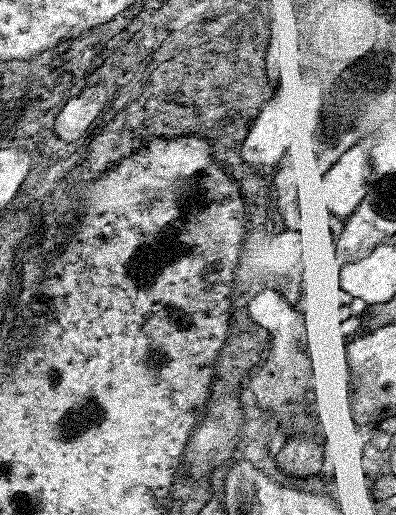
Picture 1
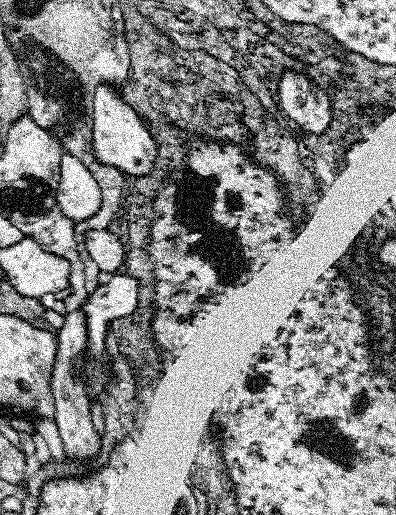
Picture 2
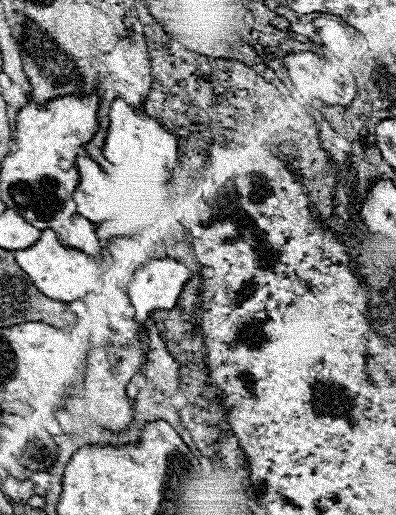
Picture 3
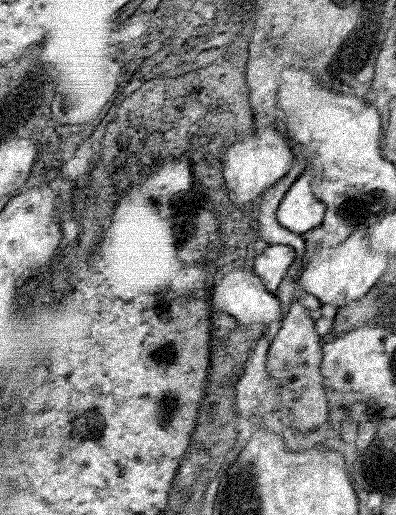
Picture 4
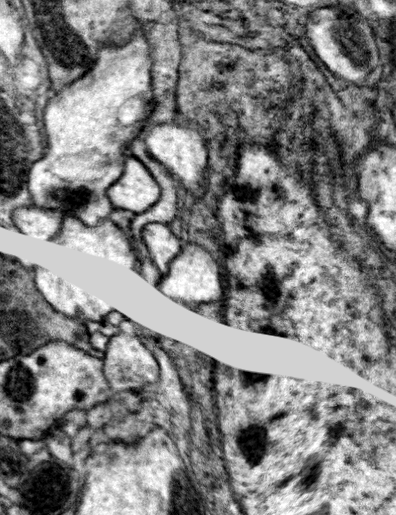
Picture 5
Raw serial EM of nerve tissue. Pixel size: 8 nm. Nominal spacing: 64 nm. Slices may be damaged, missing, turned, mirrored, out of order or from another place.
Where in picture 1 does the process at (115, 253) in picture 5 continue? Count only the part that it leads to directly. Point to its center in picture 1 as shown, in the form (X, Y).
(376, 279)

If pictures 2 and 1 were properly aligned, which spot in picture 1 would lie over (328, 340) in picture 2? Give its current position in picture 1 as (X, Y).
(85, 315)

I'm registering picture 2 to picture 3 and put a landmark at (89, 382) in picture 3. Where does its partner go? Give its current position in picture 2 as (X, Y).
(54, 390)

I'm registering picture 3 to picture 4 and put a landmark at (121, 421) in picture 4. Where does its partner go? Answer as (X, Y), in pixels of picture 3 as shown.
(294, 396)

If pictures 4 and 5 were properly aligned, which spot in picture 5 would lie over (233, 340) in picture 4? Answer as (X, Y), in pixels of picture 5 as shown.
(190, 355)

